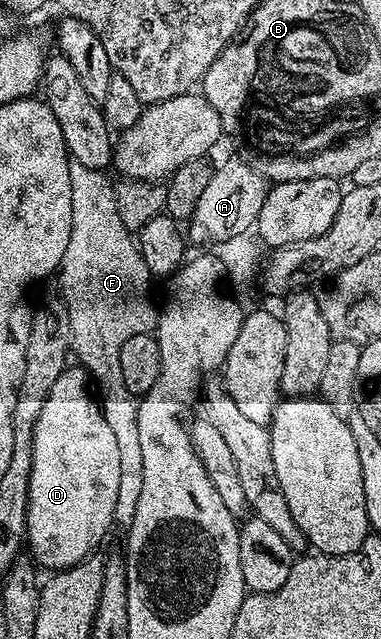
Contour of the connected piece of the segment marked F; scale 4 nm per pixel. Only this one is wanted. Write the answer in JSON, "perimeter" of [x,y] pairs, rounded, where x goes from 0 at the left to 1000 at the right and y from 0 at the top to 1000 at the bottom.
{"perimeter":[[[186,254],[189,371],[178,371],[178,390],[168,390],[147,438],[163,448],[157,466],[178,490],[178,527],[192,560],[234,581],[265,624],[268,649],[294,670],[294,678],[304,678],[304,698],[315,709],[315,772],[304,772],[299,817],[336,822],[357,803],[357,784],[367,784],[367,764],[378,761],[378,721],[367,710],[367,671],[357,671],[362,624],[336,615],[325,590],[315,590],[315,546],[325,541],[325,534],[344,527],[396,523],[415,510],[420,487],[409,474],[404,480],[394,469],[394,423],[388,415],[378,415],[378,402],[362,393],[354,369],[325,352],[325,346],[315,346],[302,288],[289,286],[278,272],[276,266],[231,264],[220,258]]]}

